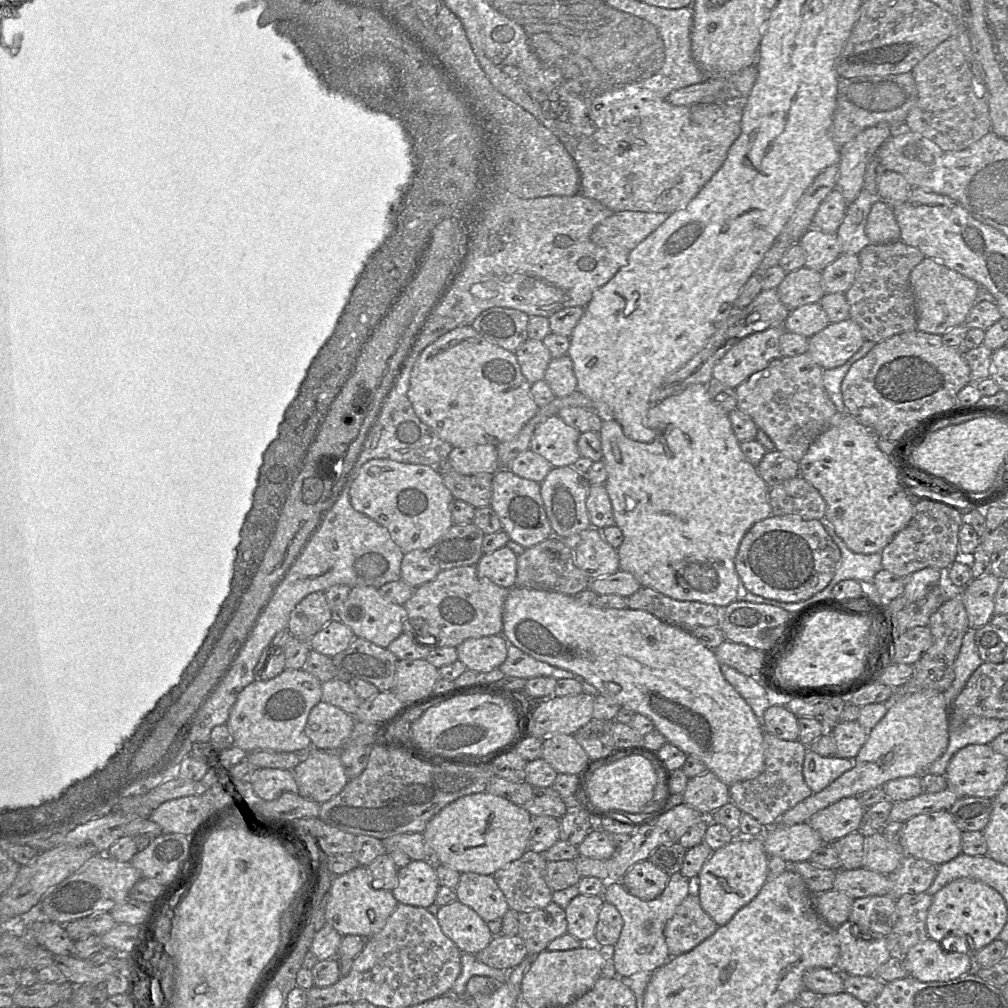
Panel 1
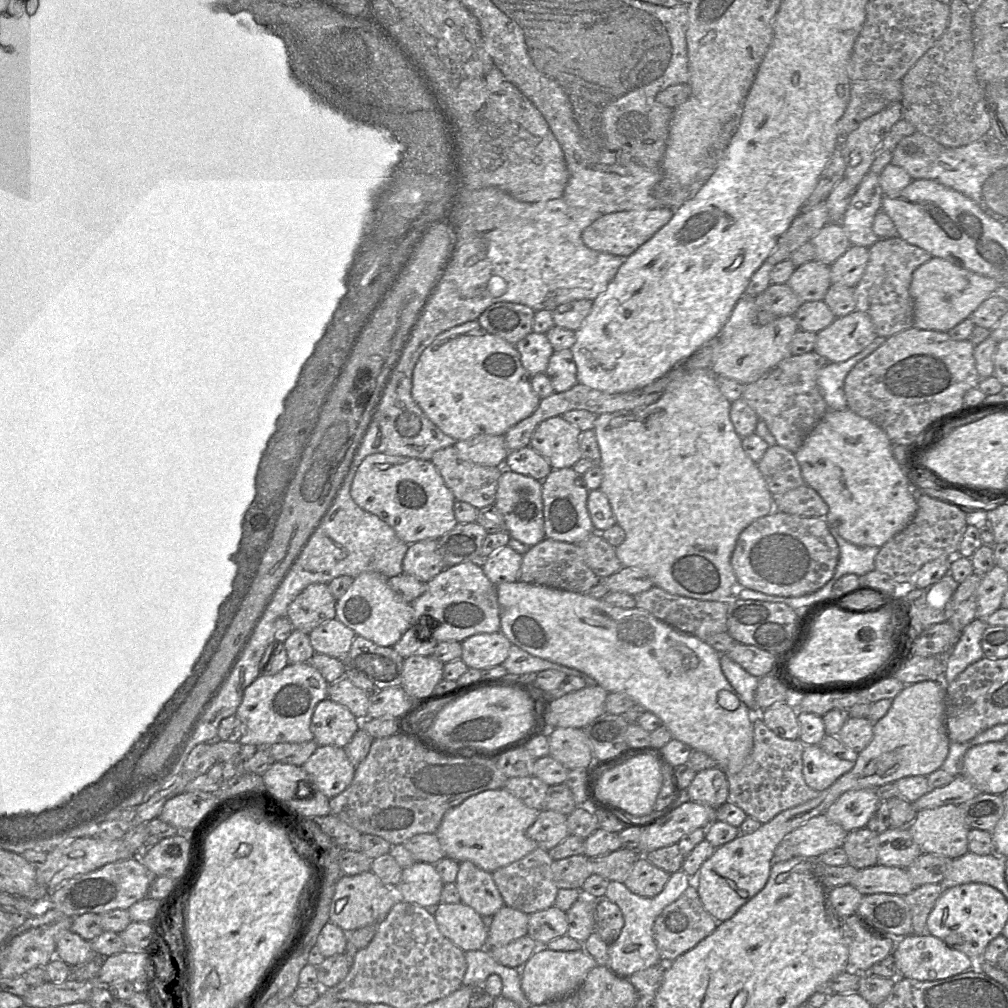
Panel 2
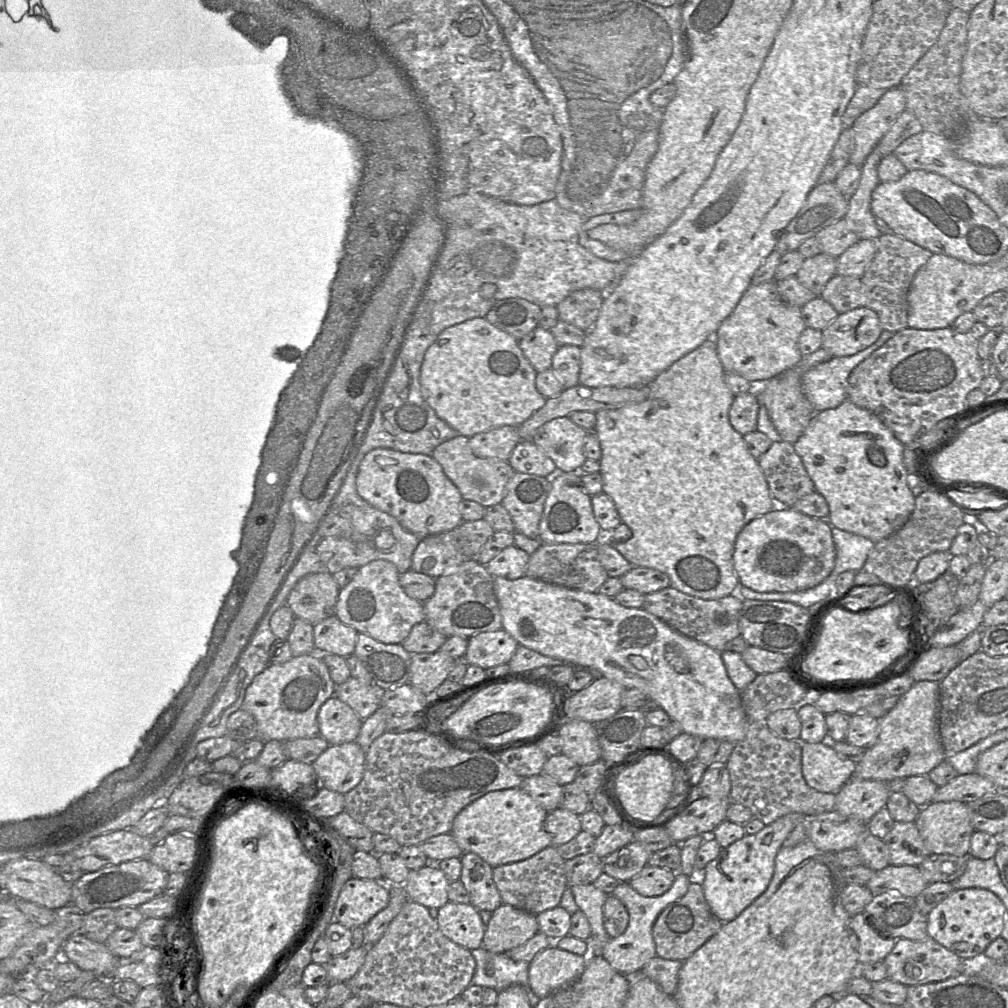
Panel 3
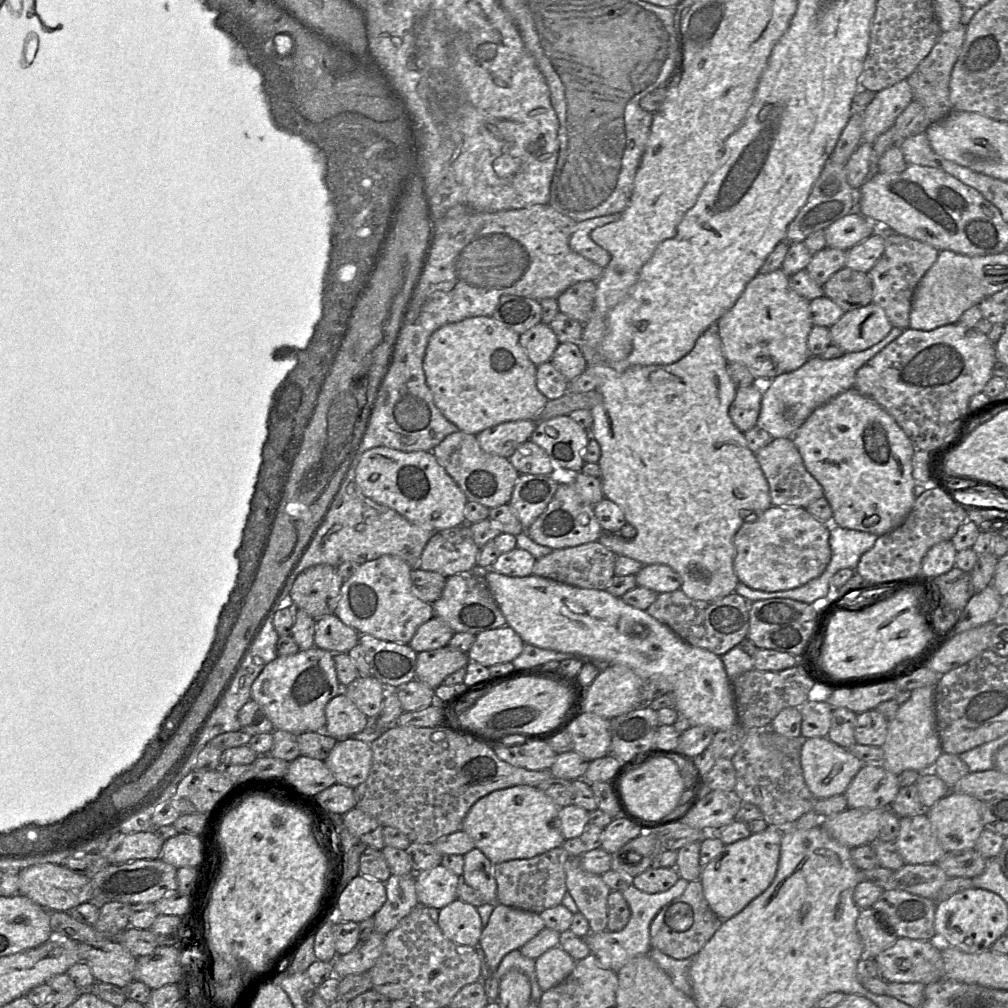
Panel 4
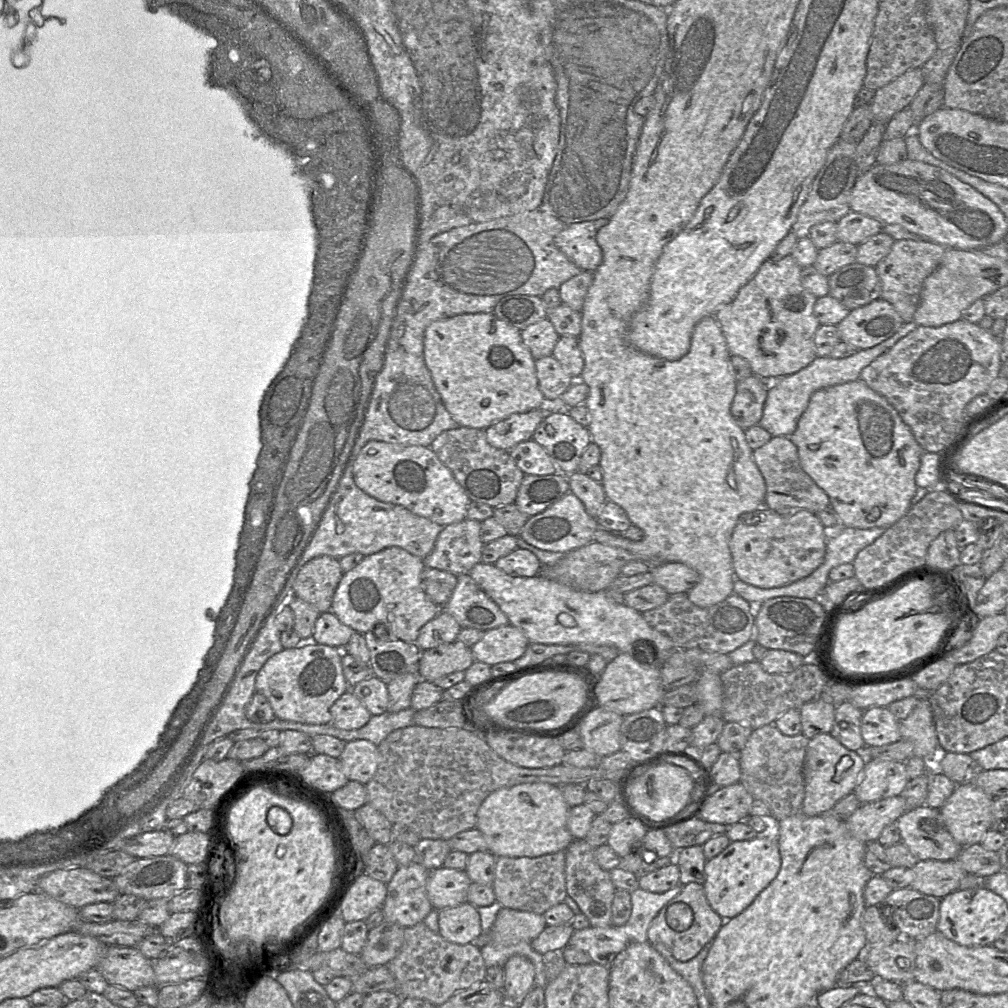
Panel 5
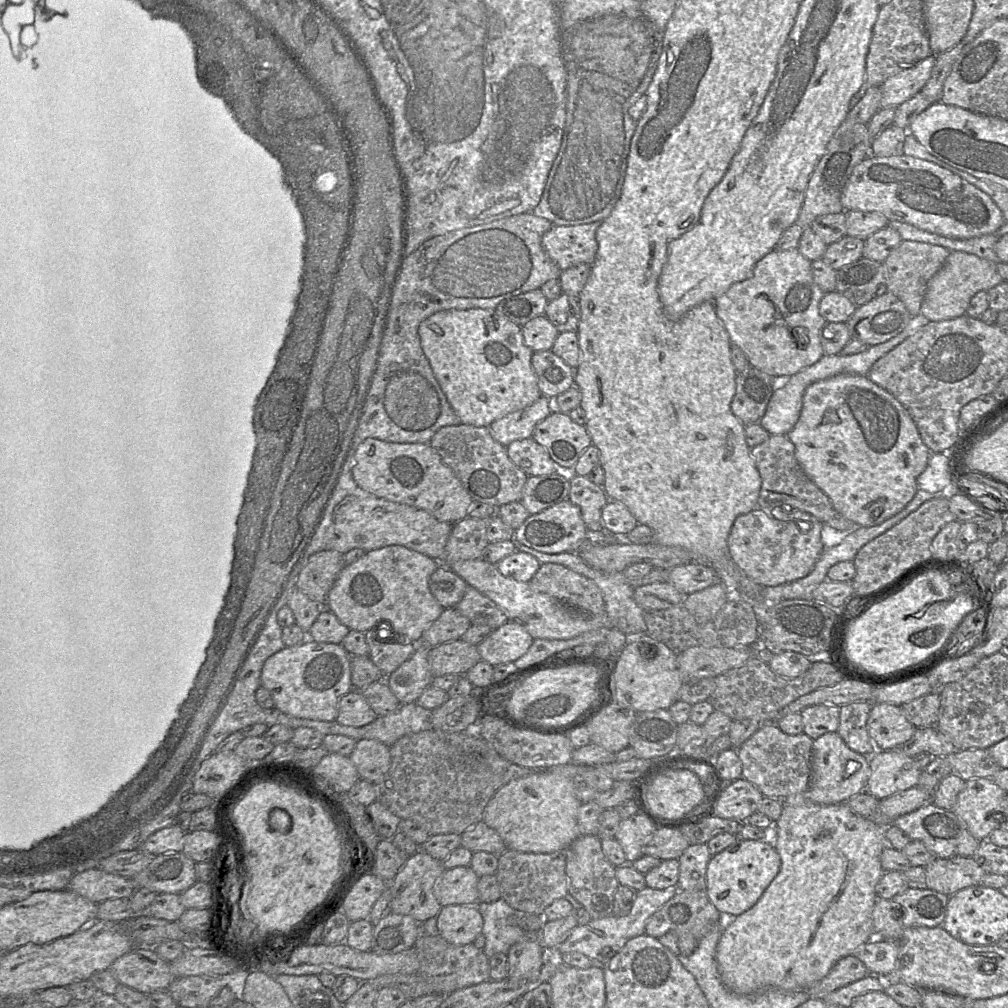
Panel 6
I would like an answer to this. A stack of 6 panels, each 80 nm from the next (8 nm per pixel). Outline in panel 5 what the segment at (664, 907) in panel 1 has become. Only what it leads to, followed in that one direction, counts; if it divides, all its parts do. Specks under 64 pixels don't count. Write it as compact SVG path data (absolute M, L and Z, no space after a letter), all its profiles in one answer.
M679 884L674 888L661 893L654 893L637 888L631 892L632 911L629 920L622 926L609 926L605 928L588 927L575 931L568 946L586 952L592 962L605 968L610 968L616 956L631 943L642 943L648 941L647 931L653 918L671 899L677 896L683 885Z

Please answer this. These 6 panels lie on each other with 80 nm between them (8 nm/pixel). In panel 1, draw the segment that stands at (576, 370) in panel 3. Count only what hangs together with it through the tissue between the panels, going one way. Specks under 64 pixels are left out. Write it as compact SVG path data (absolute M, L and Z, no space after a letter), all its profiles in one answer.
M567 354L560 358L552 358L544 380L557 398L566 397L576 391L577 379L571 358Z

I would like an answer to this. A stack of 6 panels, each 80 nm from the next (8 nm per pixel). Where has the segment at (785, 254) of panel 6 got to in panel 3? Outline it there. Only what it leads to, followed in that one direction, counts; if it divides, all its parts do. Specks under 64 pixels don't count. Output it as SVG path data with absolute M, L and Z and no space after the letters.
M776 280L751 284L713 336L724 370L737 373L750 383L759 383L796 365L802 358L798 339L806 328L801 308L782 300Z

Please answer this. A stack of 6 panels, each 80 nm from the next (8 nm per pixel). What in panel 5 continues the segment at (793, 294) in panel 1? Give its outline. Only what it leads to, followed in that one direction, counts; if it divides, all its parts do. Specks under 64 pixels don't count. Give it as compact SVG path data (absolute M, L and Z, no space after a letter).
M837 241L829 247L818 250L813 266L820 274L829 277L842 267L855 263L856 256L857 245Z

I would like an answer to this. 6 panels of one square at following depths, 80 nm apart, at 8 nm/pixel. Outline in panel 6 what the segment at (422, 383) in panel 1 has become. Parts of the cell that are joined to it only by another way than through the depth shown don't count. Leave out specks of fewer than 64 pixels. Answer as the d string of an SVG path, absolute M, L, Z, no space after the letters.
M496 309L439 311L421 322L418 334L435 378L462 424L489 427L507 414L533 404L542 395L531 364L534 352L525 345L522 328L499 314Z

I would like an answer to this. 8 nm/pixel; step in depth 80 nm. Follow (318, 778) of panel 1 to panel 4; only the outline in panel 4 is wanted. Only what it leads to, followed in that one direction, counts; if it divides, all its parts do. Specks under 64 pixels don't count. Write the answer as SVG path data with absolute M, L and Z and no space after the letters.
M347 738L337 740L324 763L337 784L355 788L367 779L372 766L372 750L368 743Z

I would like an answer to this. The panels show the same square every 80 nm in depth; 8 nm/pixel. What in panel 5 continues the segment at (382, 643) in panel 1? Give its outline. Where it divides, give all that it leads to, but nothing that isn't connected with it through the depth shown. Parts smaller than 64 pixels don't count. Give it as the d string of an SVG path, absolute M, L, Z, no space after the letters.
M389 547L364 556L356 567L344 572L330 611L355 632L364 634L379 625L381 639L415 642L421 627L442 610L423 590L424 569L422 558L400 547Z

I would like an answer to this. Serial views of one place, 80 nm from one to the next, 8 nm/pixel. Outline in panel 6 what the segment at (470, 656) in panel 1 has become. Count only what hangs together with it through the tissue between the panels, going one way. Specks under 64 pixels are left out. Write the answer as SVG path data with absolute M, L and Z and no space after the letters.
M508 620L477 645L481 659L493 666L514 662L530 648L534 638L519 622Z

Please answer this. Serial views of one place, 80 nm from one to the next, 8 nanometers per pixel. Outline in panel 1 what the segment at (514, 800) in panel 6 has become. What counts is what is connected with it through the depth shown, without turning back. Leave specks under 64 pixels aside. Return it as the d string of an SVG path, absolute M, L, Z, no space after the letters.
M487 791L460 797L446 805L428 822L423 835L430 847L430 860L423 861L446 865L460 873L494 875L529 850L532 820L533 816L523 806Z

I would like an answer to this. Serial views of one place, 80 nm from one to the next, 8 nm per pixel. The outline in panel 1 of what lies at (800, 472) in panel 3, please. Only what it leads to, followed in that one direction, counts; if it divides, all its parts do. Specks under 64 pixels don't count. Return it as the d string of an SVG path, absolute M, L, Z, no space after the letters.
M778 450L767 451L757 471L767 486L774 487L783 481L794 478L800 474L799 463Z

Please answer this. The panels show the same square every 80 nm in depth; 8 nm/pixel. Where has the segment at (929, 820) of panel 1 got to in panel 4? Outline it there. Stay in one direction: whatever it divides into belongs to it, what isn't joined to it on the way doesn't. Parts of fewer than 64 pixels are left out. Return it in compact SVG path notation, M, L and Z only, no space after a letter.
M950 791L925 810L946 853L975 849L984 830L981 803L970 795Z

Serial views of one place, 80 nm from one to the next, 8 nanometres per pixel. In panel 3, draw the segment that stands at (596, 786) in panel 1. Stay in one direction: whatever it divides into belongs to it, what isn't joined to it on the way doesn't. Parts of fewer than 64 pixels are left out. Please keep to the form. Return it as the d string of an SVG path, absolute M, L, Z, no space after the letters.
M644 755L621 769L608 781L607 791L632 817L651 821L660 818L673 788L673 775L669 762L660 755Z

